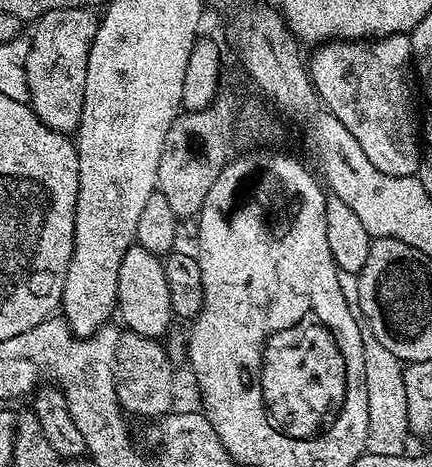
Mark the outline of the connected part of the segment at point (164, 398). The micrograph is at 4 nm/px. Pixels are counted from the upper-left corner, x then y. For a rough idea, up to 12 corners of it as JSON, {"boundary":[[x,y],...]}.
{"boundary":[[123,331],[114,389],[123,413],[175,407],[175,361],[161,339]]}

